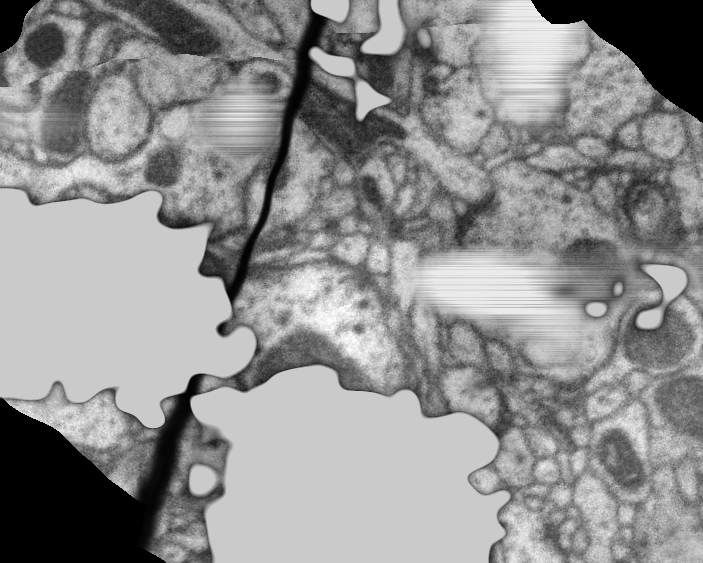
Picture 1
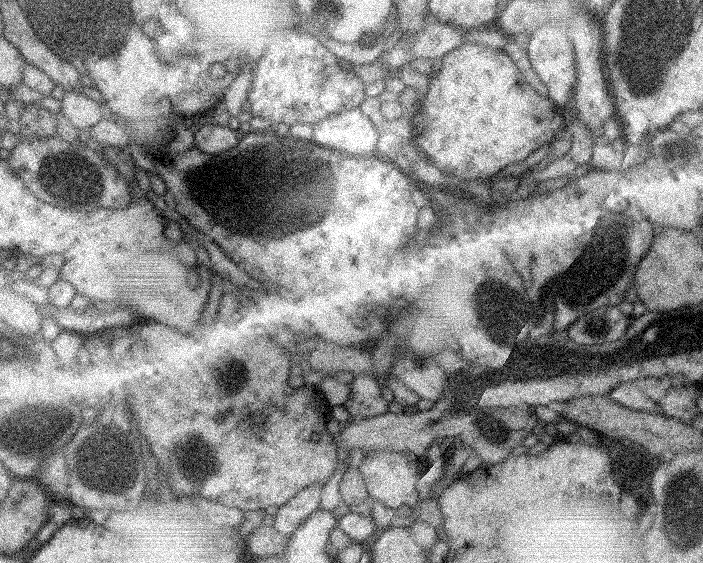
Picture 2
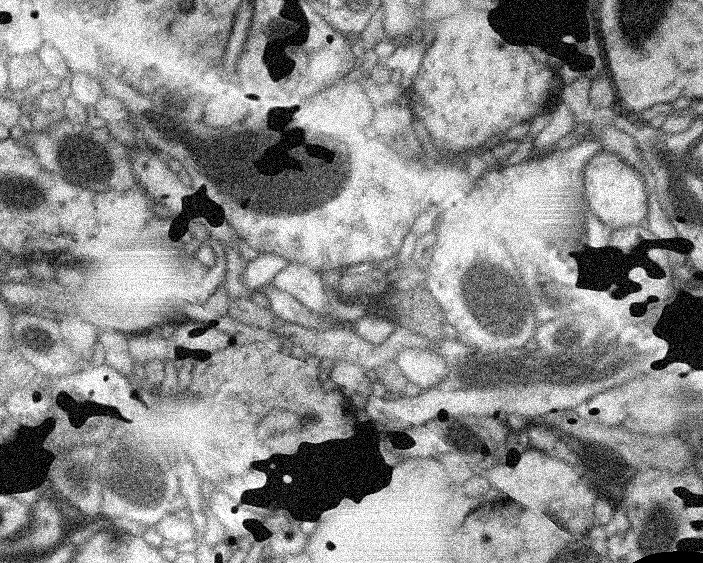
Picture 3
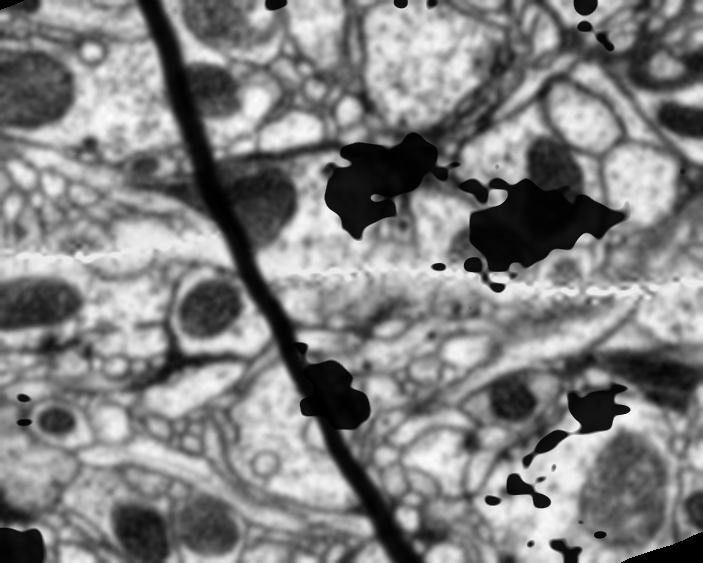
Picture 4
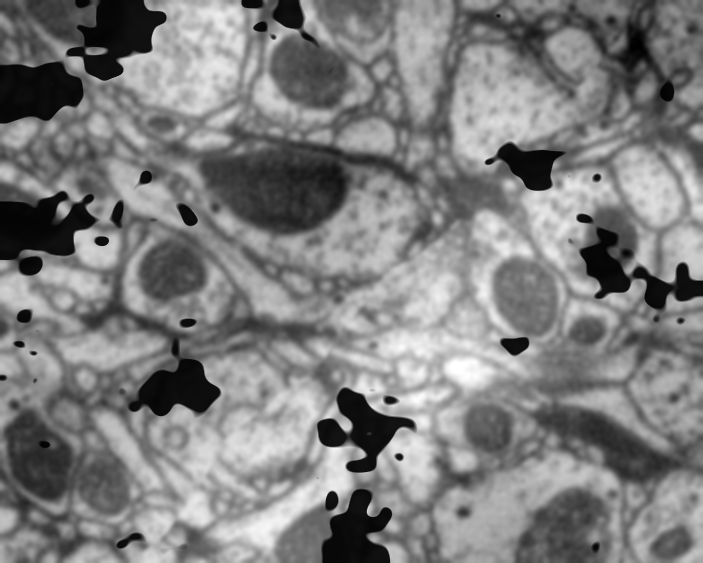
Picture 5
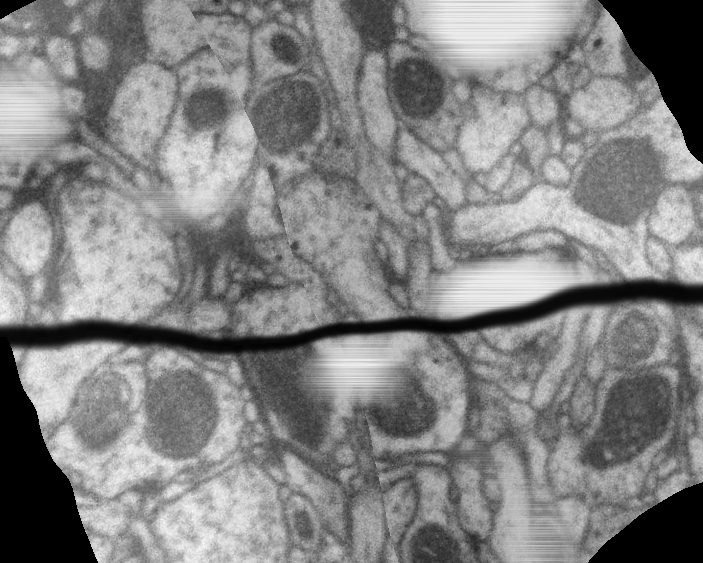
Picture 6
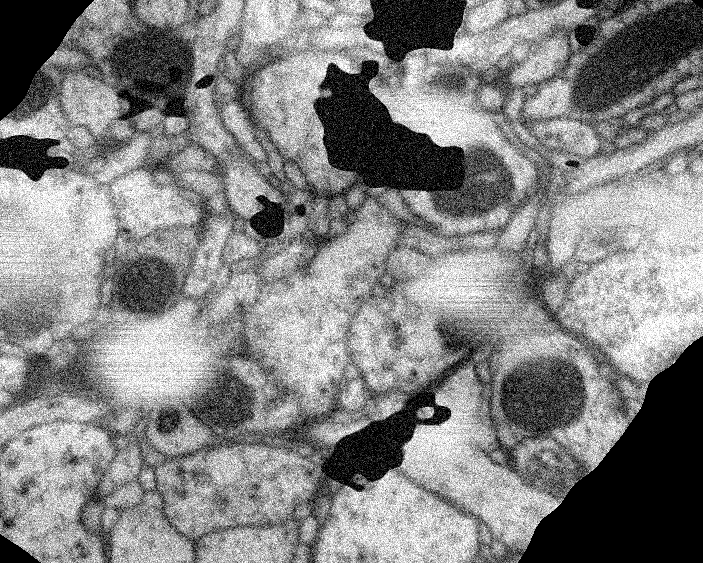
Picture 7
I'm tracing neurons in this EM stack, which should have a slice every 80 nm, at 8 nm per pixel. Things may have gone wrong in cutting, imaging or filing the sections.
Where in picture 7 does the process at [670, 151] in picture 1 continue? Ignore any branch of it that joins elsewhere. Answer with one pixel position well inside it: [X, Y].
[162, 7]

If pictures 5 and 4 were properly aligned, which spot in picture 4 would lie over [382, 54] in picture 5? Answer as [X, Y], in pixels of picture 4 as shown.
[279, 50]

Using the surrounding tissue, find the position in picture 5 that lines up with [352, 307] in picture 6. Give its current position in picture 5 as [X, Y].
[316, 288]

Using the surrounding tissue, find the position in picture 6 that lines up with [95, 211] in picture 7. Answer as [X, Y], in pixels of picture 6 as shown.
[506, 65]

